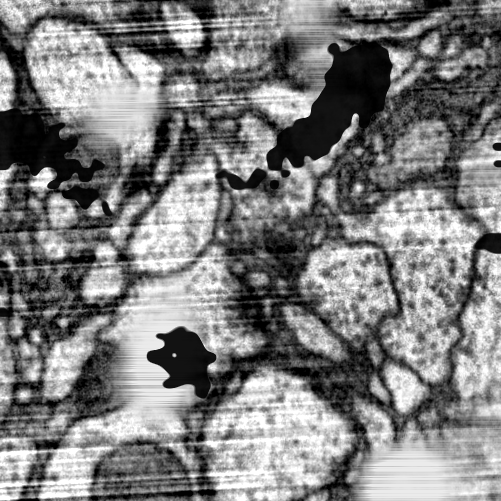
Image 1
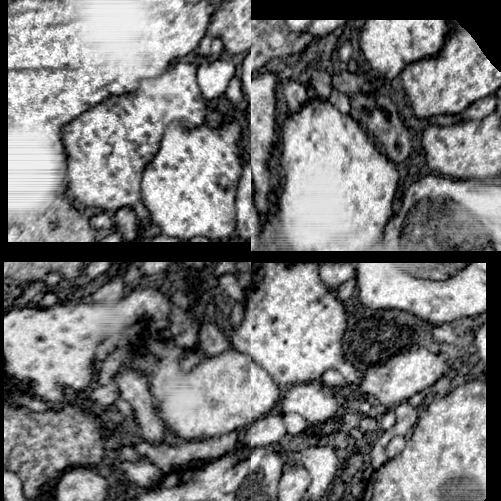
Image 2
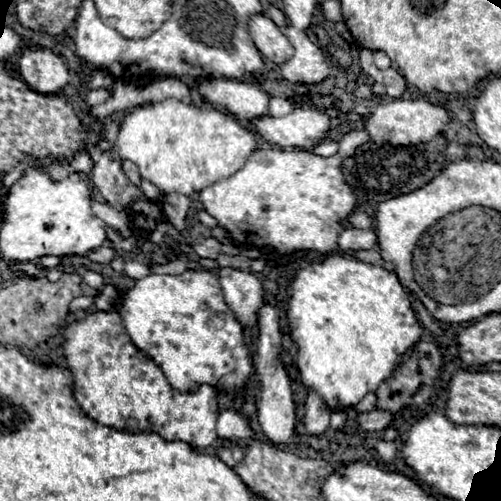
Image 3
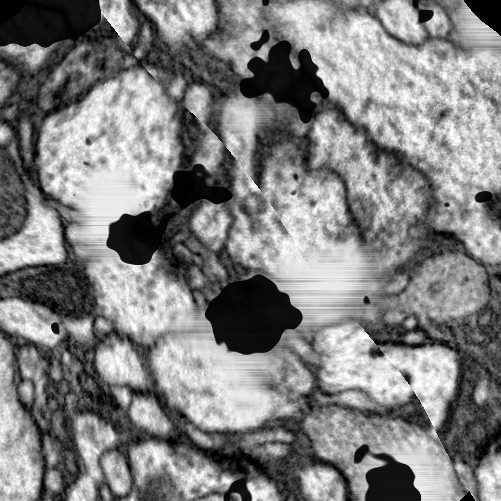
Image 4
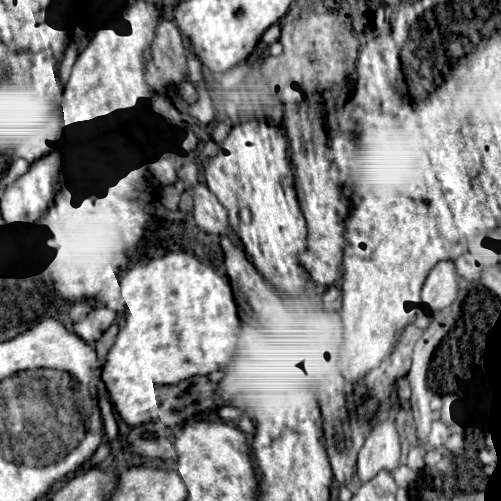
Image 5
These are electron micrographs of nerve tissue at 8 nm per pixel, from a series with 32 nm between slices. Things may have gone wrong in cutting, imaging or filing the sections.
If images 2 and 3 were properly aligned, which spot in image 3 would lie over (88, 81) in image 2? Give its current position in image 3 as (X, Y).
(120, 459)

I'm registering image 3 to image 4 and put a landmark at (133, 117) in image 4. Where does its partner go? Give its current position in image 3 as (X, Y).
(342, 354)

